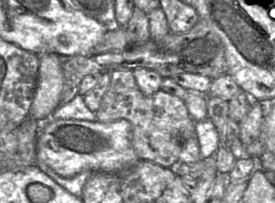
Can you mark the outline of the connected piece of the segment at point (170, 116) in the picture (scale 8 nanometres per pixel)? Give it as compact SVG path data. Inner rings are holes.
M114 69L110 74L110 86L95 113L97 121L109 123L120 119L128 120L132 127L132 146L139 159L175 168L179 164L179 154L184 144L196 135L196 122L190 116L185 102L162 88L145 96L137 85L133 70Z

